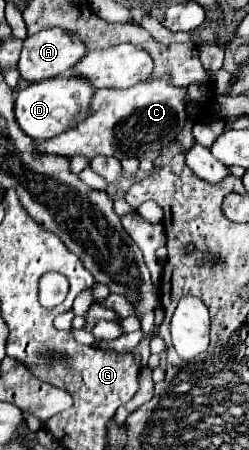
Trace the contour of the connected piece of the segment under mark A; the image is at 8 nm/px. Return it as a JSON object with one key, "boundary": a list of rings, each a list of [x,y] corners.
{"boundary":[[[48,28],[48,30],[36,32],[24,40],[18,70],[26,82],[40,82],[44,78],[54,78],[60,74],[70,76],[70,72],[84,58],[84,54],[86,54],[86,44],[80,40],[80,36],[76,32],[68,32],[64,28]]]}

